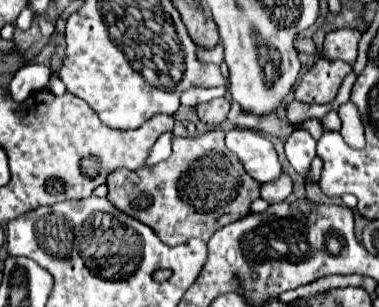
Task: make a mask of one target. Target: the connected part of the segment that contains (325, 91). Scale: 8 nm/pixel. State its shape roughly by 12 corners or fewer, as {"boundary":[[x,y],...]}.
{"boundary":[[319,58],[295,88],[305,104],[329,104],[347,62]]}

